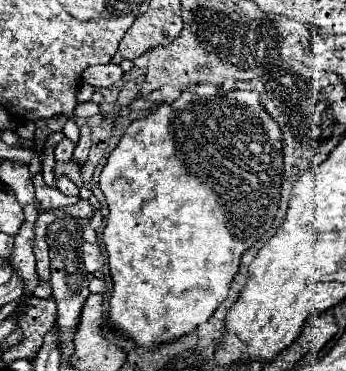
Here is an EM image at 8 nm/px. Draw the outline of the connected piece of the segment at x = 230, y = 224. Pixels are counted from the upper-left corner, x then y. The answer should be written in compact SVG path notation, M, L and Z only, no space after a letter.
M197 85L195 93L183 91L181 97L171 105L159 105L157 111L153 111L145 119L133 121L125 135L121 137L119 145L111 151L107 165L101 171L99 187L107 199L109 215L107 223L103 227L103 241L109 255L109 275L113 281L113 293L109 299L109 329L113 329L117 335L135 341L143 349L155 349L161 343L177 341L185 335L189 335L193 329L197 329L201 323L205 323L217 309L219 303L227 299L229 285L239 271L241 255L263 237L267 229L271 229L275 211L279 207L279 185L283 177L283 141L281 141L281 129L277 123L265 113L265 109L259 103L257 91L221 91L215 85Z

